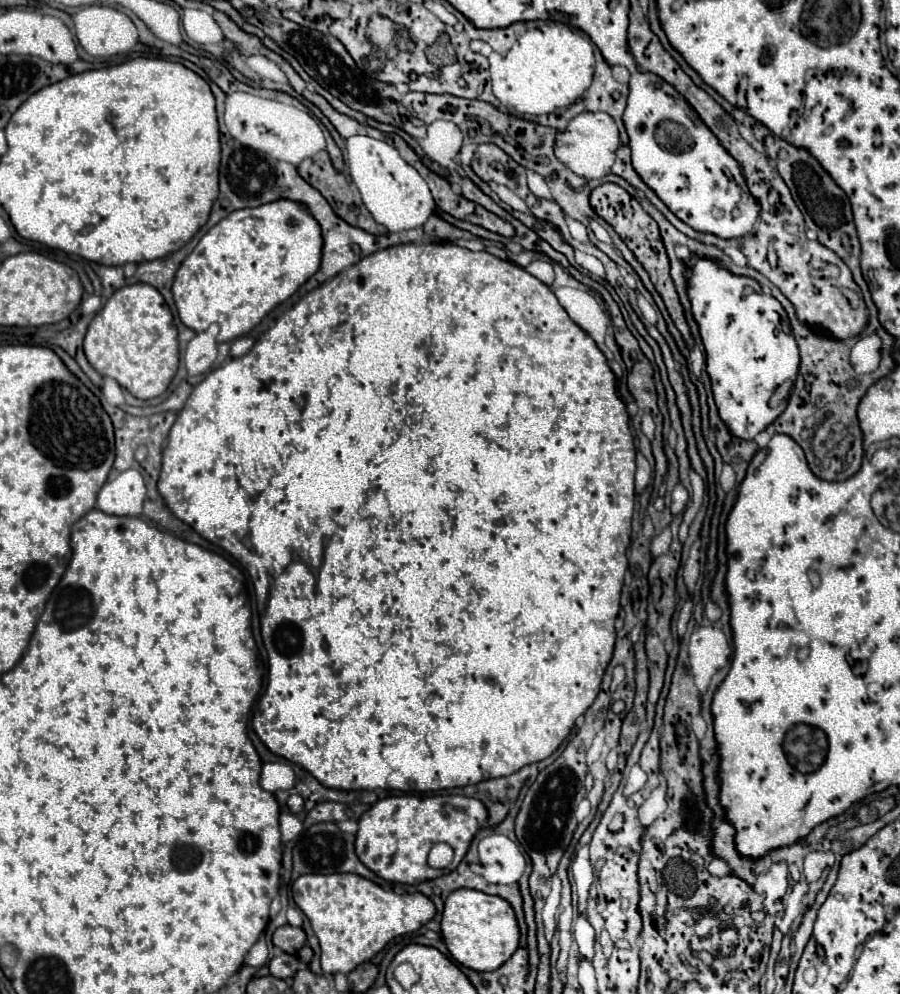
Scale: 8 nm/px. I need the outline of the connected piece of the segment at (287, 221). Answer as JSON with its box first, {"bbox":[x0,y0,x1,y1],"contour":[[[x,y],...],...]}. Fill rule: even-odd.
{"bbox":[171,199,323,343],"contour":[[[279,199],[255,209],[233,211],[201,237],[193,253],[185,257],[175,275],[171,291],[183,325],[197,333],[209,327],[203,333],[207,333],[215,341],[217,336],[219,343],[233,341],[249,333],[275,305],[291,297],[299,289],[299,285],[303,285],[319,269],[321,245],[323,241],[317,221],[299,203]]]}

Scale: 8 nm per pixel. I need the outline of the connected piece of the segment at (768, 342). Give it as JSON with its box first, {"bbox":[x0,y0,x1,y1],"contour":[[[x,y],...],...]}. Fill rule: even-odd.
{"bbox":[689,255,800,441],"contour":[[[693,255],[693,261],[695,263],[689,273],[689,301],[691,301],[693,319],[699,327],[699,335],[705,347],[707,373],[711,379],[713,399],[715,399],[719,417],[727,425],[729,433],[739,439],[753,441],[787,407],[787,399],[771,407],[771,397],[775,395],[779,385],[787,381],[795,383],[800,364],[799,349],[797,349],[795,337],[787,331],[789,329],[787,313],[783,311],[781,303],[773,295],[761,293],[761,285],[755,279],[733,275],[717,259]]]}

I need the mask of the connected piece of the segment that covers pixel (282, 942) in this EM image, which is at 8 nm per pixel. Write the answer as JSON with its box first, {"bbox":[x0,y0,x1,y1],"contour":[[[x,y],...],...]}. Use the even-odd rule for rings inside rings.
{"bbox":[273,925,305,955],"contour":[[[283,925],[273,933],[273,945],[285,953],[295,955],[305,945],[305,933],[301,927]]]}

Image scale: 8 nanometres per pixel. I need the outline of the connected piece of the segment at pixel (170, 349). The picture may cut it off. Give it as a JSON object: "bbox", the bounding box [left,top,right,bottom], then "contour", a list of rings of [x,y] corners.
{"bbox":[83,283,179,399],"contour":[[[147,283],[125,285],[107,299],[87,329],[83,351],[97,373],[115,379],[137,399],[159,397],[169,387],[179,367],[173,315],[161,293]]]}

